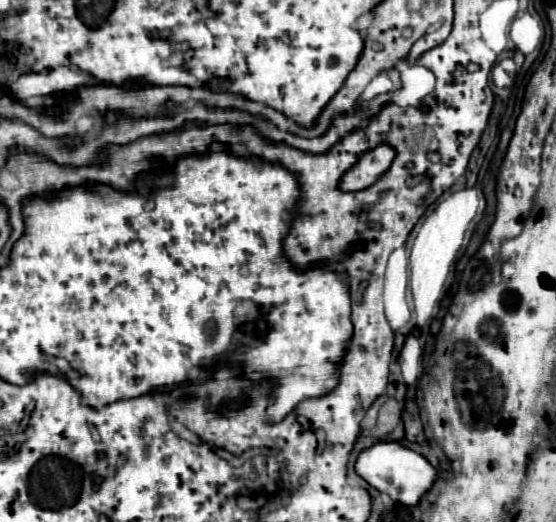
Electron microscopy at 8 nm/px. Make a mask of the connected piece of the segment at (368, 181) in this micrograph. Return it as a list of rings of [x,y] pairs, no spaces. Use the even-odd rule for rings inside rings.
[[[380,143],[378,147],[362,153],[358,157],[358,163],[354,163],[354,167],[350,167],[346,175],[342,175],[338,189],[340,191],[362,191],[370,187],[380,175],[388,171],[394,157],[396,157],[396,151],[388,143]]]

